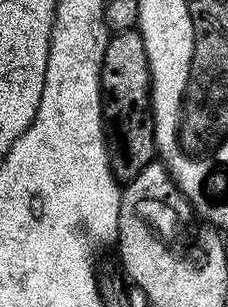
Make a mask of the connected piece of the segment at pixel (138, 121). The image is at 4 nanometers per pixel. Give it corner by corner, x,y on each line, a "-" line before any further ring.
136,28
125,32
112,32
102,58
100,91
104,101
104,134
108,141
108,161
117,181
134,179
151,160
157,159
156,123
152,117
152,75
146,54
146,42

